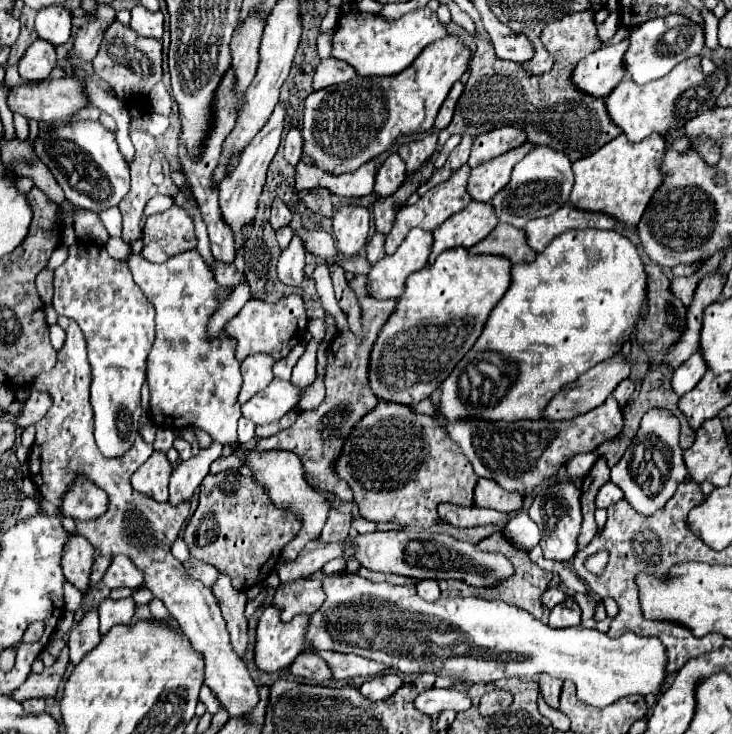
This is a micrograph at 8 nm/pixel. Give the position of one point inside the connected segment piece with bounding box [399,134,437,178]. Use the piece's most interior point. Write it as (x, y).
(415, 154)

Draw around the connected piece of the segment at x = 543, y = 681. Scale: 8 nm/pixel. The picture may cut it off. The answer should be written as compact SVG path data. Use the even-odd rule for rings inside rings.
M541 674L539 678L539 688L541 688L541 694L545 698L545 702L551 706L551 708L559 708L559 694L561 694L561 680L557 678L551 678L547 674Z

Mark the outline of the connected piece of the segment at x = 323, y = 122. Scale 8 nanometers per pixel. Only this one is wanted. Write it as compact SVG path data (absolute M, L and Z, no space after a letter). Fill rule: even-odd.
M445 36L429 44L419 58L395 76L355 76L349 82L341 82L337 86L329 86L317 92L311 92L305 98L303 108L303 156L313 160L313 166L331 172L331 174L345 174L355 172L361 164L377 158L379 154L387 152L401 136L409 136L415 132L427 132L435 116L447 98L451 86L463 76L469 68L469 50L457 36Z

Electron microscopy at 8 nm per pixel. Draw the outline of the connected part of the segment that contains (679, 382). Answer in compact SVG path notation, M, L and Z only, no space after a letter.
M695 352L679 370L675 370L671 378L671 388L677 396L683 396L685 392L693 390L693 386L701 380L701 376L707 372L705 360L701 358L699 352Z

